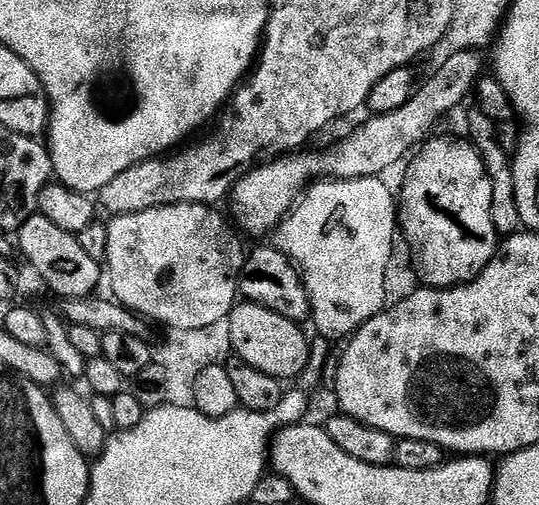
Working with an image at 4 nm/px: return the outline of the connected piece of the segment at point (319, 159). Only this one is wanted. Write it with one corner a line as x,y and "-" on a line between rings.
476,50
456,53
444,66
435,69
424,85
422,82
404,107
370,116
369,120
326,151
301,151
256,166
238,181
231,192
232,218
236,226
244,234
268,236
278,228
314,181
351,181
353,178
382,176
383,172
421,145
434,132
433,127
442,117
457,108
470,91
472,94
485,71
479,56

